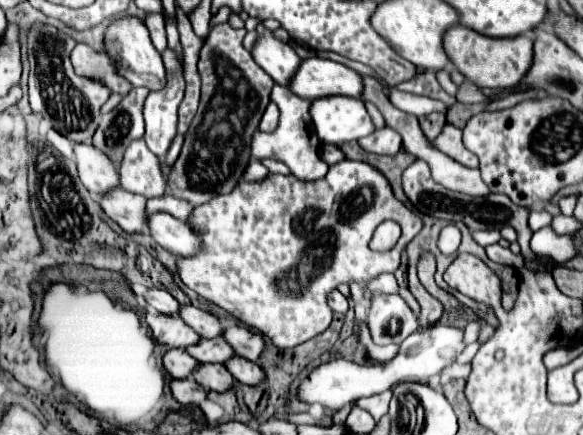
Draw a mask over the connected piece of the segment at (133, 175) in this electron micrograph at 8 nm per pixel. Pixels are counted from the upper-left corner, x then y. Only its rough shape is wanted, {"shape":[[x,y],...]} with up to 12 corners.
{"shape":[[144,139],[130,143],[120,185],[146,199],[166,195],[162,161]]}

